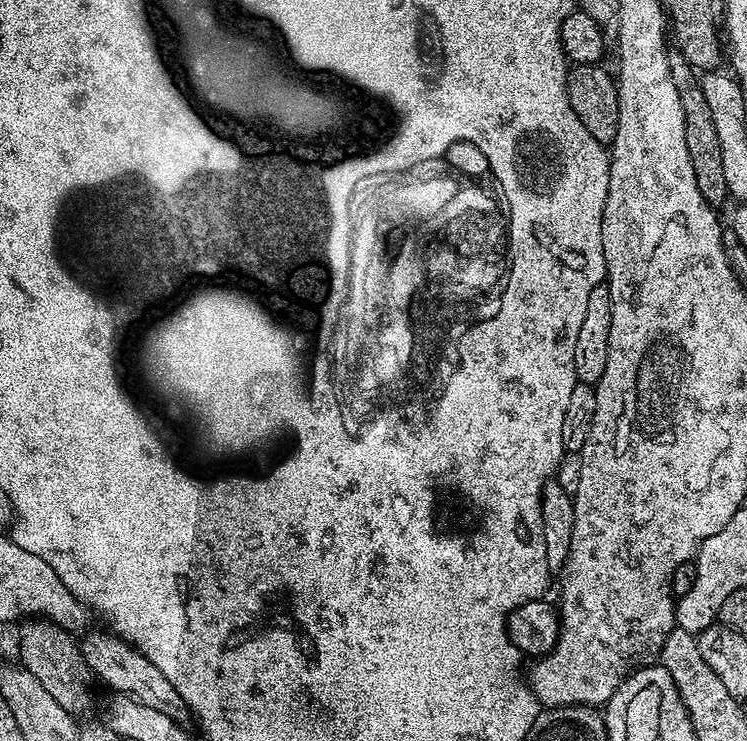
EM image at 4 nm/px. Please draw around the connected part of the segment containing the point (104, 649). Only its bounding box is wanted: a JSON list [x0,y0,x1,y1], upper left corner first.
[79,634,190,722]

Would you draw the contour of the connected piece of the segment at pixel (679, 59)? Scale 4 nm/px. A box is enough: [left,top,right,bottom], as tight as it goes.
[669,50,729,206]

